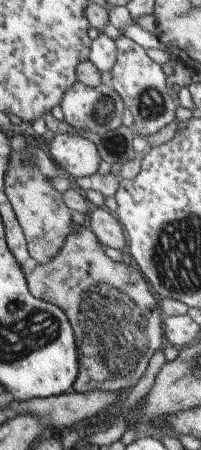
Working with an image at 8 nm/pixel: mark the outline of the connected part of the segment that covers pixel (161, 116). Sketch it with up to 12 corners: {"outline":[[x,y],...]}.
{"outline":[[126,36],[111,85],[137,136],[169,124],[177,104],[162,68]]}

